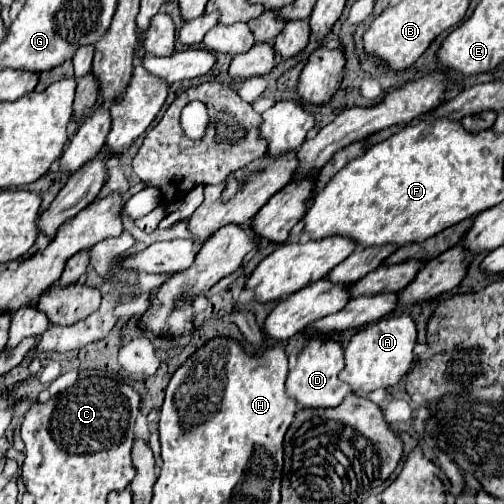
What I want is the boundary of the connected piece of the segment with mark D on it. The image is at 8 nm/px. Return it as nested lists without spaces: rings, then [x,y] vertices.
[[[314,336],[308,340],[306,348],[298,356],[296,368],[288,374],[286,380],[286,394],[294,398],[302,408],[332,408],[338,406],[350,388],[338,378],[344,370],[344,350],[340,344],[328,338]]]

